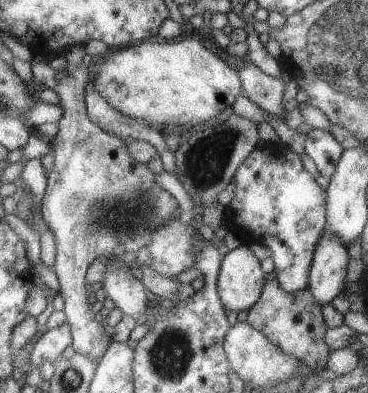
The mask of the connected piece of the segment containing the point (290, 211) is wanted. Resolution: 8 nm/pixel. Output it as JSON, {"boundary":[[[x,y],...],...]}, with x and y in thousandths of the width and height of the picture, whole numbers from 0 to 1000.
{"boundary":[[[720,361],[715,374],[696,374],[658,410],[630,450],[630,468],[633,504],[620,524],[639,555],[641,588],[739,639],[745,695],[769,740],[799,746],[834,733],[859,623],[886,588],[889,491],[826,427],[818,397],[764,361]]]}

